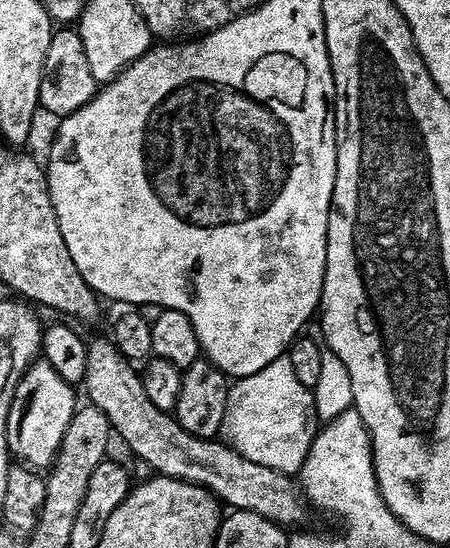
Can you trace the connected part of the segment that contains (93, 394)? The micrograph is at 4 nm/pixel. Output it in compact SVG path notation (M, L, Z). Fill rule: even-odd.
M112 338L88 340L84 387L89 394L88 402L107 417L112 434L129 446L131 454L154 467L156 474L200 483L222 504L230 503L230 508L239 511L254 511L286 529L296 528L296 523L304 521L307 500L288 474L247 460L225 442L187 433L176 417L149 400L138 368L121 354Z

